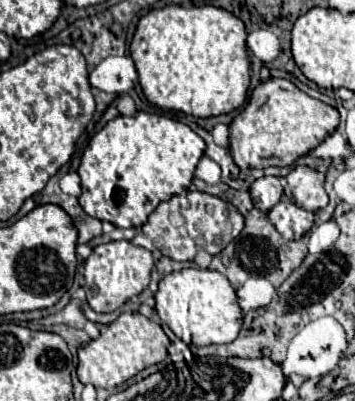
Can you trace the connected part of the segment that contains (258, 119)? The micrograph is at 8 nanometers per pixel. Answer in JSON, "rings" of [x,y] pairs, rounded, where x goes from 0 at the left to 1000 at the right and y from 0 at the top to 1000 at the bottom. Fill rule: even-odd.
{"rings":[[[758,195],[707,229],[696,264],[645,309],[645,379],[673,419],[746,419],[758,409],[820,414],[837,394],[899,364],[949,309],[949,269],[865,239],[814,200]]]}

